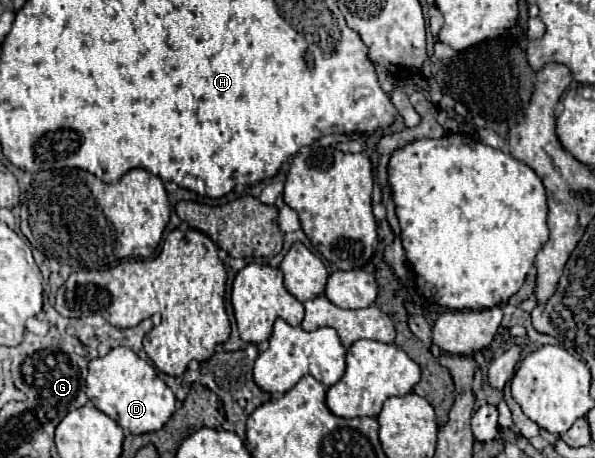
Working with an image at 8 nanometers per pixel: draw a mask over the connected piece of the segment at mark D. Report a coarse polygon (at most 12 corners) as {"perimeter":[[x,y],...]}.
{"perimeter":[[129,347],[89,361],[87,397],[125,433],[163,429],[175,395]]}

